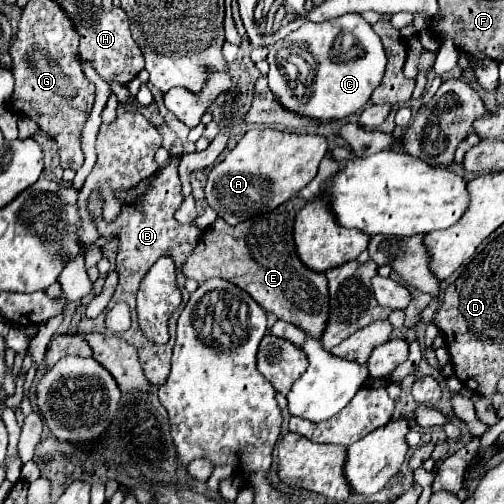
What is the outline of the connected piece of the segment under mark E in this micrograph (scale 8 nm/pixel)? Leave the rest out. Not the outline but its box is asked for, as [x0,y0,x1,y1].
[183,201,329,339]

